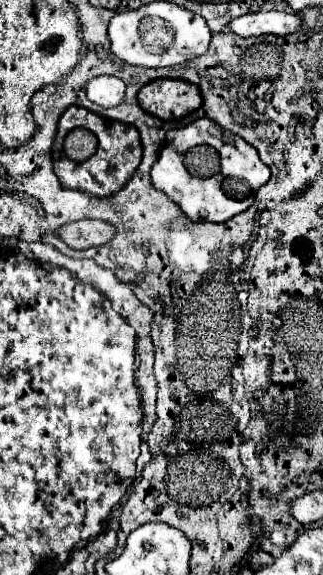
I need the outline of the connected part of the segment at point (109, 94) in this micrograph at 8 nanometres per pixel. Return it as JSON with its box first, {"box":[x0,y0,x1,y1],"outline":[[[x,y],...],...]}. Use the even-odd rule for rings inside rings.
{"box":[86,75,124,107],"outline":[[[100,75],[90,79],[86,93],[88,99],[102,105],[102,107],[116,107],[118,103],[122,103],[124,99],[124,81],[118,77],[110,77],[110,75]]]}

